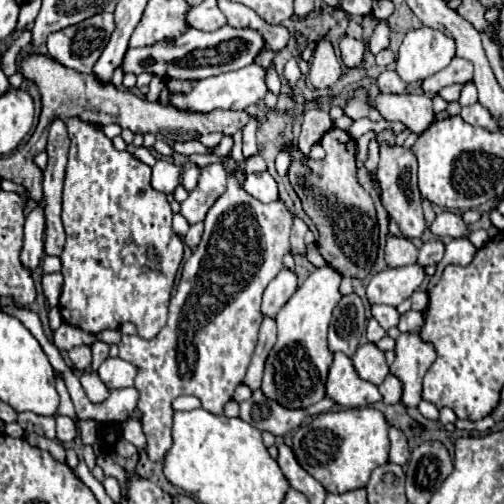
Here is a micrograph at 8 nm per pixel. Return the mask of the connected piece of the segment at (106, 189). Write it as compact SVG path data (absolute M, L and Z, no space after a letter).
M69 118L67 128L71 148L61 212L67 234L65 250L61 254L61 274L65 278L59 298L61 316L67 324L89 334L117 330L121 324L133 322L141 338L155 338L167 322L167 304L183 258L183 238L173 232L173 212L167 196L151 186L151 168L129 152L115 150L111 140L99 128L93 128L79 118Z

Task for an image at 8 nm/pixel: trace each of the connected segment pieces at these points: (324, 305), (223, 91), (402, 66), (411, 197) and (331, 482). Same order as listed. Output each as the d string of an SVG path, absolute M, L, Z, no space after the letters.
M331 266L315 268L315 272L297 288L277 314L277 342L265 362L261 390L287 408L307 408L325 396L325 380L333 354L327 348L327 326L331 312L341 300L341 274Z
M259 64L245 66L235 72L225 72L213 78L199 80L197 86L191 90L191 94L175 94L171 98L171 104L181 108L181 110L191 110L191 112L211 112L215 108L231 108L231 110L245 110L249 104L255 104L265 98L267 94L267 84L265 84L267 68Z
M429 26L405 34L396 58L396 72L409 84L425 80L455 58L455 42Z
M379 144L381 160L377 164L375 182L381 190L381 204L389 212L389 216L399 224L401 232L407 238L419 238L425 232L425 218L421 208L421 194L417 188L417 156L413 154L413 148L397 146L397 144Z
M353 408L343 412L325 412L301 424L293 436L293 452L299 464L331 494L343 494L363 488L375 466L389 458L389 424L375 408Z

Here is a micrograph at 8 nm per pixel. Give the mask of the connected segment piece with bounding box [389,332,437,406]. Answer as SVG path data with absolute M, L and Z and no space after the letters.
M399 334L395 340L395 362L389 366L403 384L403 404L417 406L421 402L421 380L427 368L435 362L437 354L433 344L417 334Z

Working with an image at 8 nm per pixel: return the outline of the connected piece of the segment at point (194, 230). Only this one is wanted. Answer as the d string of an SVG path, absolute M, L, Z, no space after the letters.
M193 224L189 228L189 232L185 234L185 244L189 248L195 248L199 242L201 242L201 234L203 234L203 224Z

